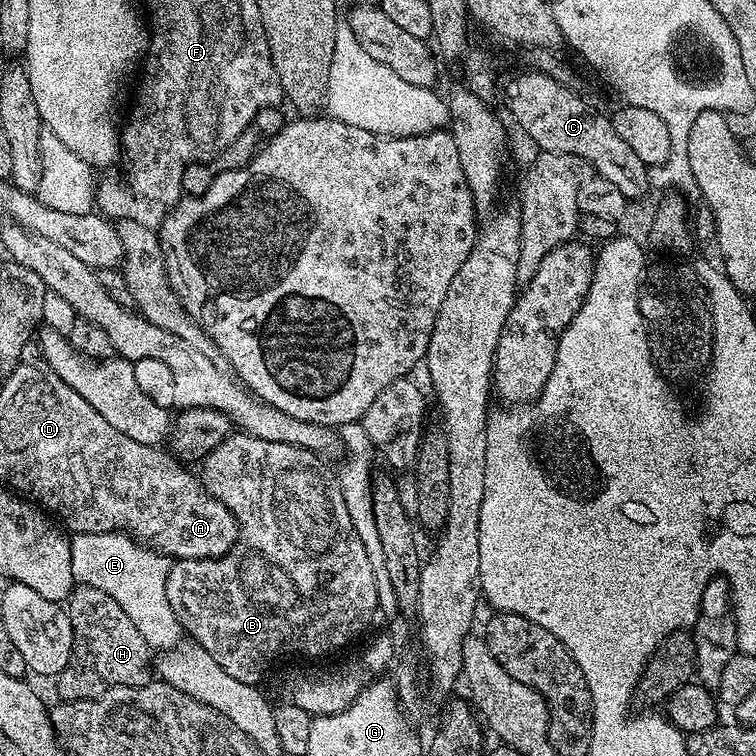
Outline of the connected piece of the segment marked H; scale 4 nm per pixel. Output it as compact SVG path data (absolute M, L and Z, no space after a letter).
M76 586L67 597L67 604L66 619L72 630L74 664L82 671L93 672L104 686L142 688L153 679L148 669L150 649L146 638L138 626L126 618L126 610L122 610L118 602L102 598L96 588Z

